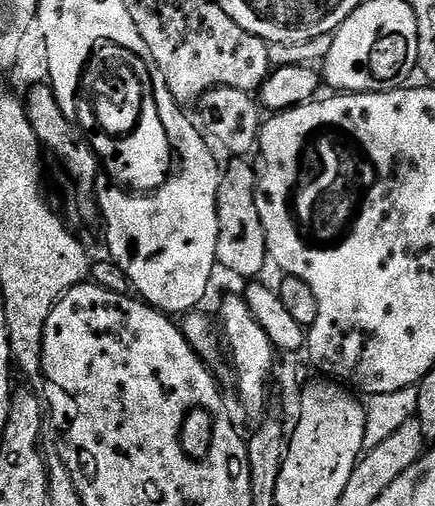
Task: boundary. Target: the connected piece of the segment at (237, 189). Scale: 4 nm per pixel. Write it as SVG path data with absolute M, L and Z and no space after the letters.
M247 166L226 167L219 184L219 239L217 240L217 262L239 278L255 280L260 277L263 265L268 265L267 237L261 224L261 216L255 207L257 174Z

